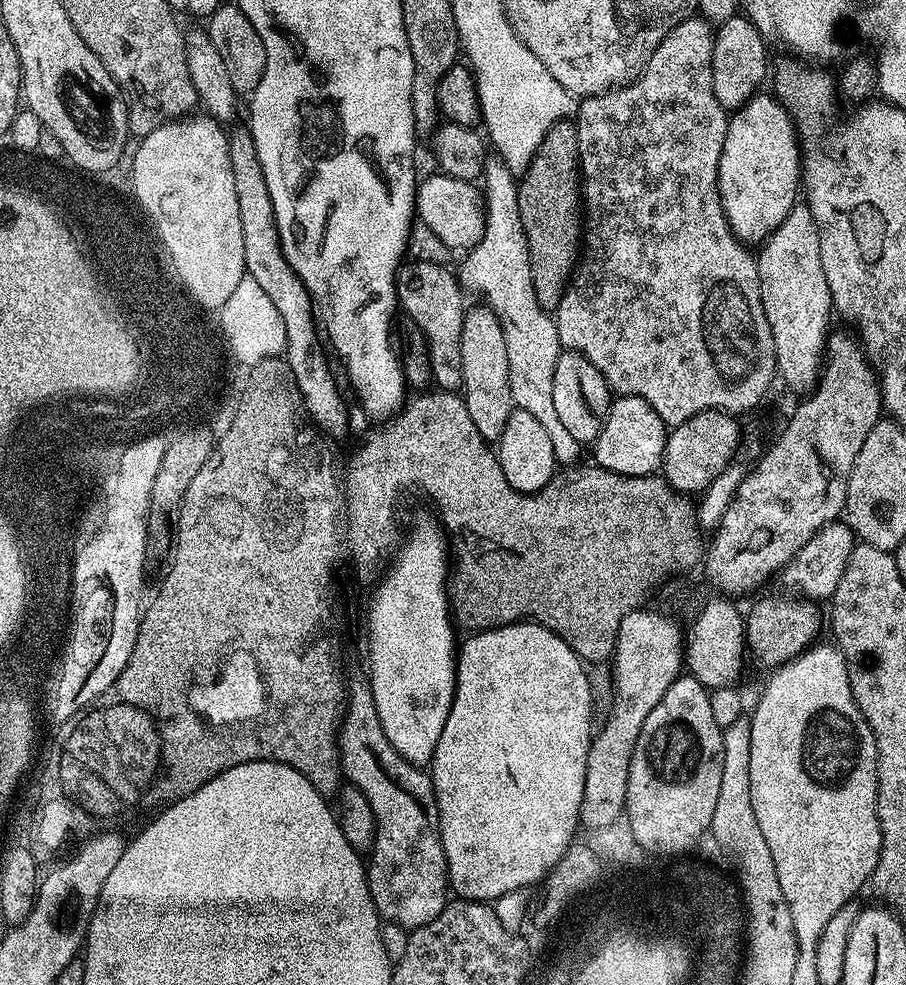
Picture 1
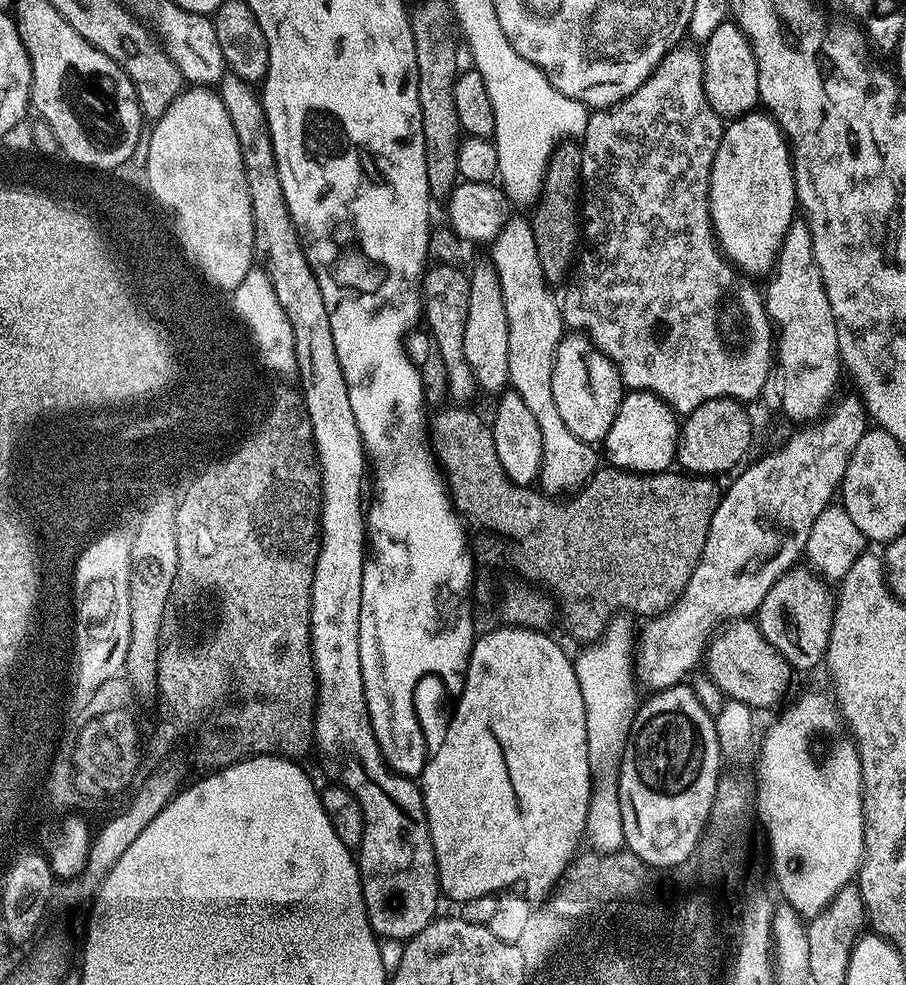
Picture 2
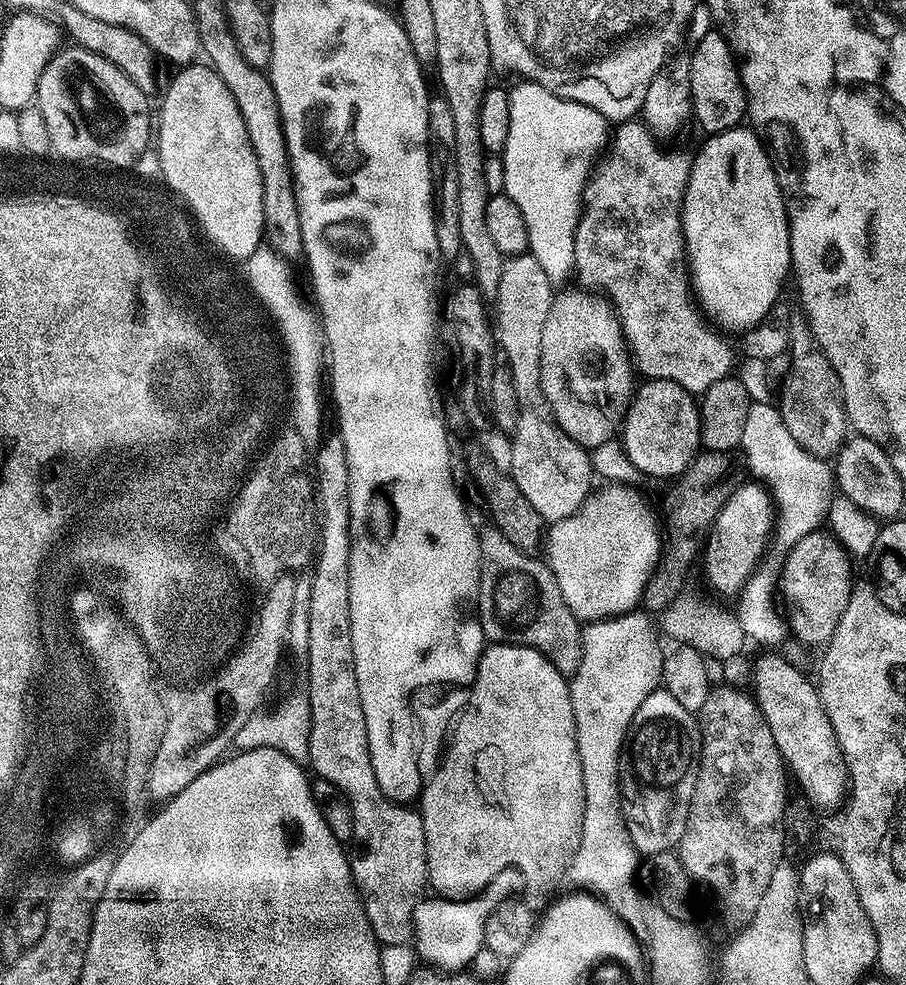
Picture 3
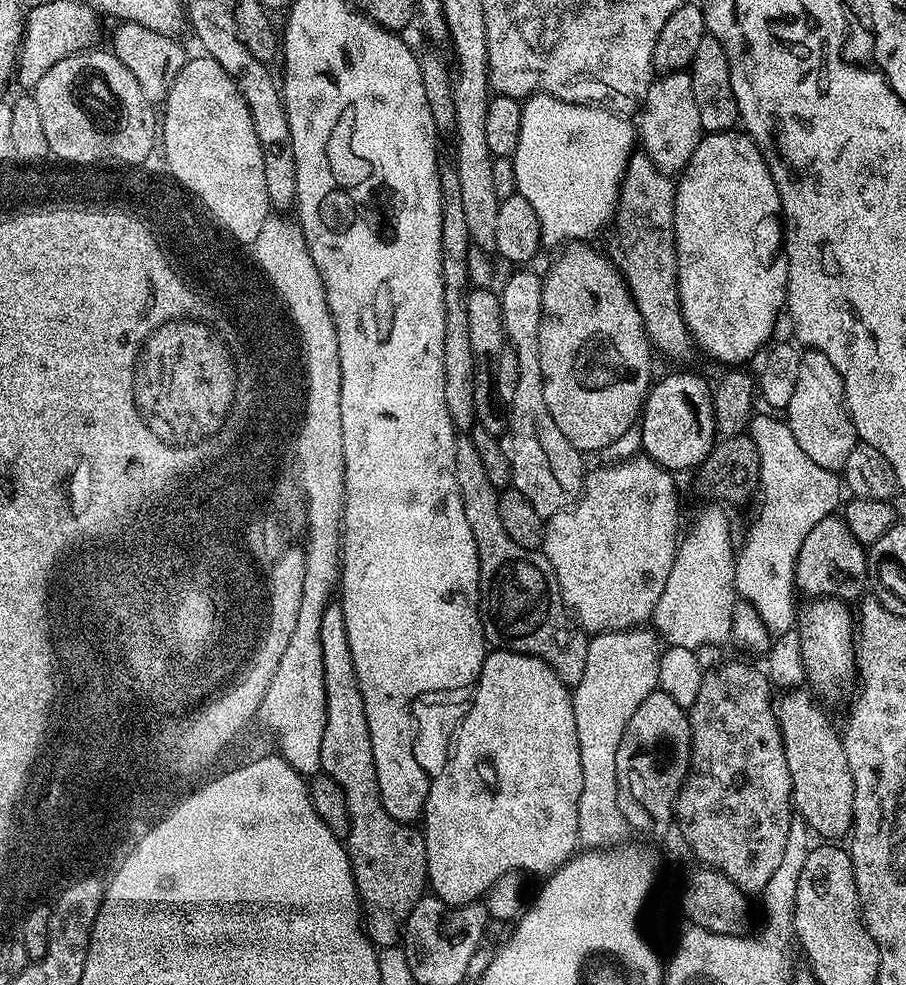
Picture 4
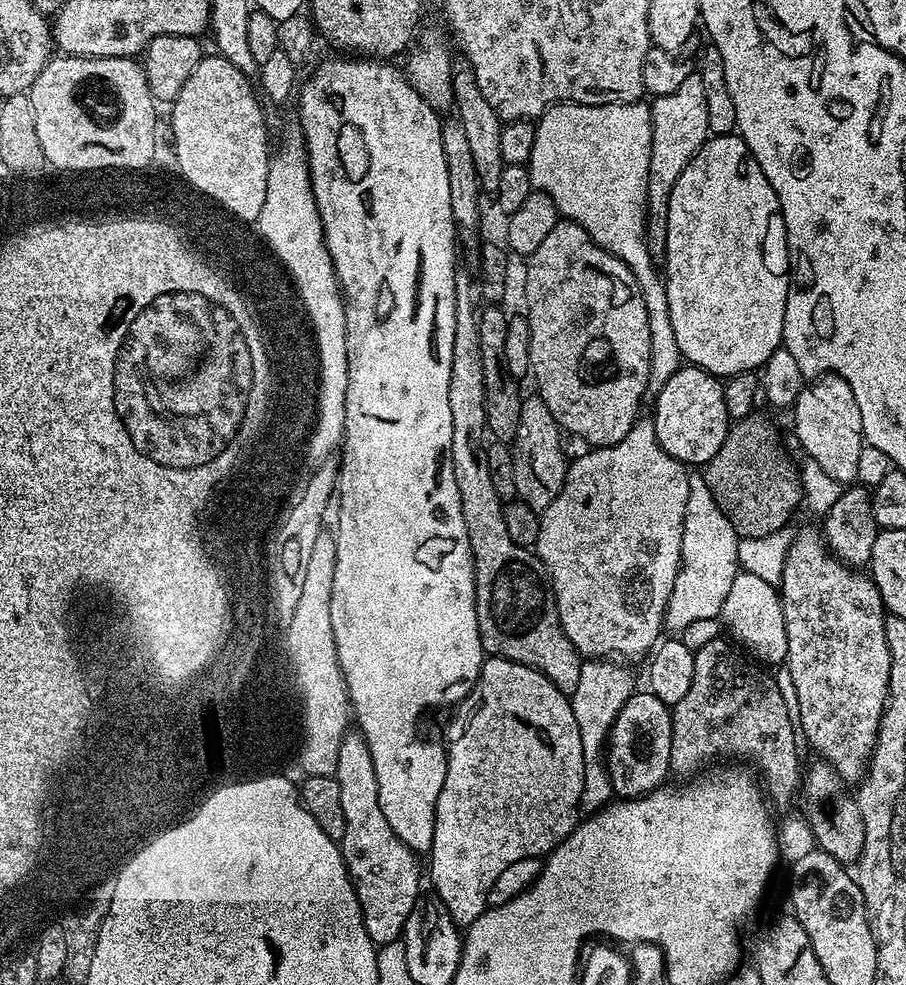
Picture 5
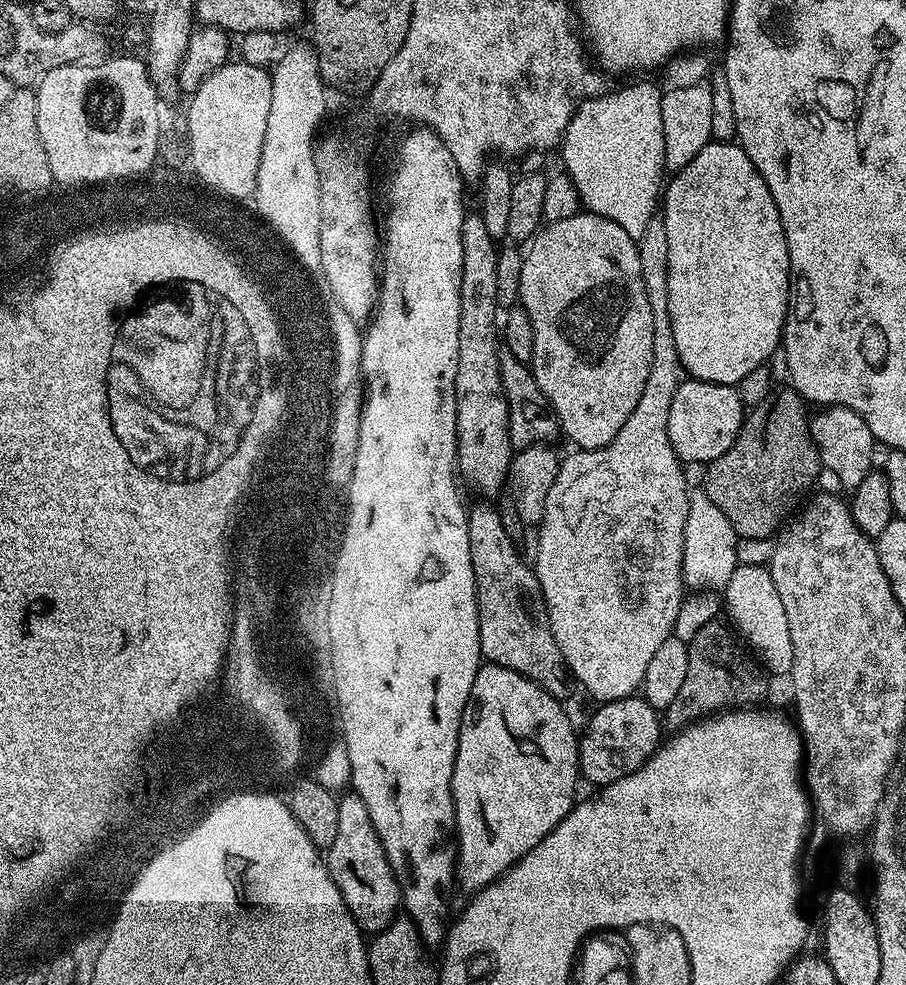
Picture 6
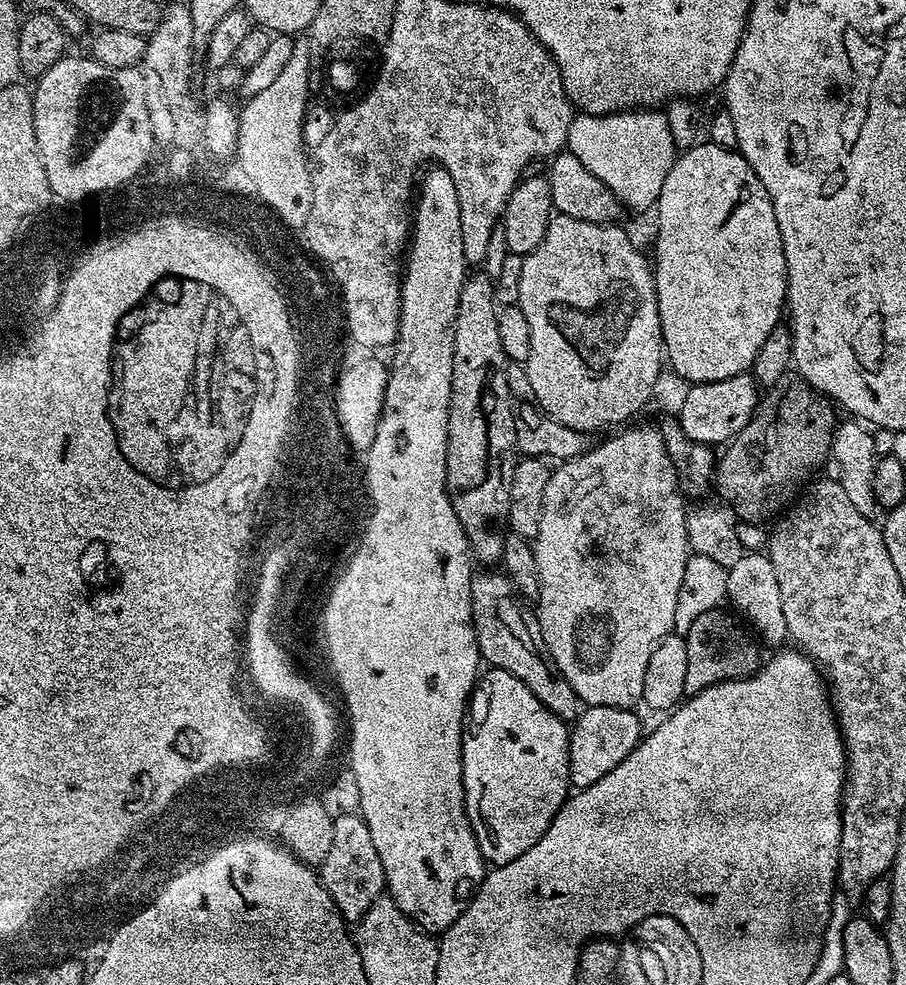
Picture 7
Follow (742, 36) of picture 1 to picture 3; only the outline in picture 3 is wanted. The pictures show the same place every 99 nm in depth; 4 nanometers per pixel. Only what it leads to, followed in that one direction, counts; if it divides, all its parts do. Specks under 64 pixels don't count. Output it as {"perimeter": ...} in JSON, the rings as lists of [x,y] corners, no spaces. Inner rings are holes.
{"perimeter":[[[719,30],[710,31],[697,44],[691,45],[690,94],[693,117],[700,119],[705,133],[715,134],[737,127],[748,111],[748,95],[740,77],[738,57],[729,37]]]}

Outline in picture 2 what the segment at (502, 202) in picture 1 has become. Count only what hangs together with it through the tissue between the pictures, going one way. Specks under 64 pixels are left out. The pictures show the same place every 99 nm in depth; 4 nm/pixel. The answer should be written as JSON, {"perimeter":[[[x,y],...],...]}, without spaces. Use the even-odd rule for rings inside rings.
{"perimeter":[[[510,218],[506,226],[491,241],[490,259],[498,270],[498,278],[502,282],[502,298],[506,302],[506,322],[510,322],[510,370],[508,371],[508,384],[522,394],[526,406],[534,413],[534,419],[538,421],[538,430],[542,432],[542,462],[538,475],[538,484],[548,496],[560,498],[563,492],[566,494],[579,493],[585,482],[590,479],[592,473],[598,467],[596,461],[597,449],[591,444],[582,442],[570,434],[566,422],[562,422],[562,414],[558,414],[558,405],[554,402],[554,386],[552,375],[554,374],[554,358],[561,340],[566,335],[566,325],[561,301],[556,296],[548,283],[542,270],[542,262],[538,262],[538,246],[534,246],[534,234],[532,225],[527,219],[516,220]]]}

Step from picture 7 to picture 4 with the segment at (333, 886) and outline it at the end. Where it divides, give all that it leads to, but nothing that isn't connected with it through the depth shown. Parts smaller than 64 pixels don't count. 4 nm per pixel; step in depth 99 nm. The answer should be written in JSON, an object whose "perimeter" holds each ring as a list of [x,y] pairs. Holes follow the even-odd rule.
{"perimeter":[[[339,603],[329,604],[322,614],[322,670],[326,686],[326,730],[322,736],[323,775],[334,778],[346,794],[350,810],[350,830],[346,837],[348,861],[354,874],[356,889],[360,895],[362,916],[366,921],[369,940],[377,949],[394,948],[401,943],[402,929],[407,925],[414,906],[425,895],[428,884],[428,863],[426,862],[426,842],[423,831],[412,824],[395,820],[386,812],[380,801],[378,774],[374,770],[374,750],[370,746],[370,726],[366,722],[364,699],[360,693],[360,683],[354,670],[354,658],[350,654],[350,642],[346,634],[346,622]]]}

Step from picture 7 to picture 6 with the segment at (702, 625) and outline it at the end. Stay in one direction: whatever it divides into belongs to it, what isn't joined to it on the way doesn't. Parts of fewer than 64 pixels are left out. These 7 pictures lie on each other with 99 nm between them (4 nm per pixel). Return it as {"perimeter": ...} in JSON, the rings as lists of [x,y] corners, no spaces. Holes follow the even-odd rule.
{"perimeter":[[[719,619],[706,622],[698,634],[694,634],[692,640],[687,641],[688,657],[686,658],[686,678],[682,682],[678,694],[674,697],[674,702],[670,702],[668,708],[663,709],[662,716],[672,730],[687,728],[690,724],[695,724],[698,720],[703,720],[705,716],[715,716],[717,712],[743,708],[745,706],[756,706],[768,692],[768,680],[765,669],[746,651],[745,645],[735,640],[733,629],[727,623],[720,624]]]}

